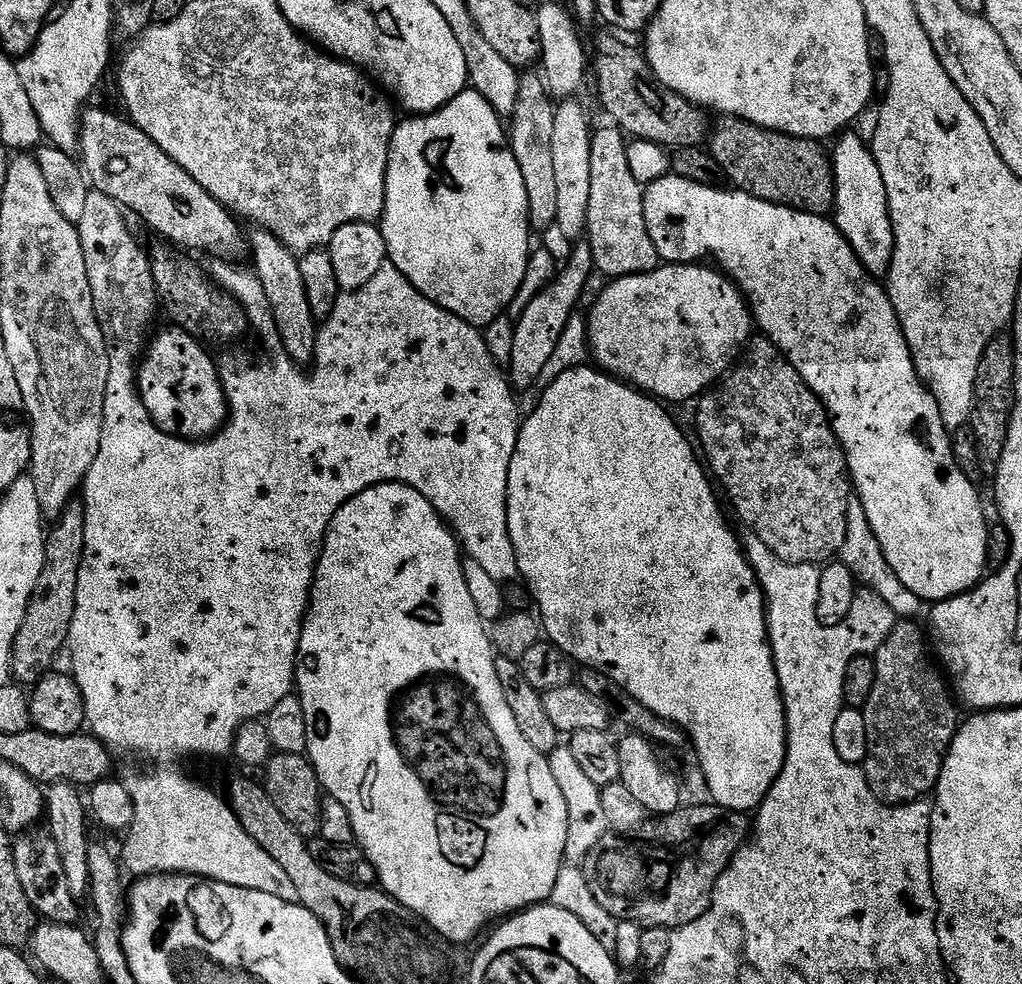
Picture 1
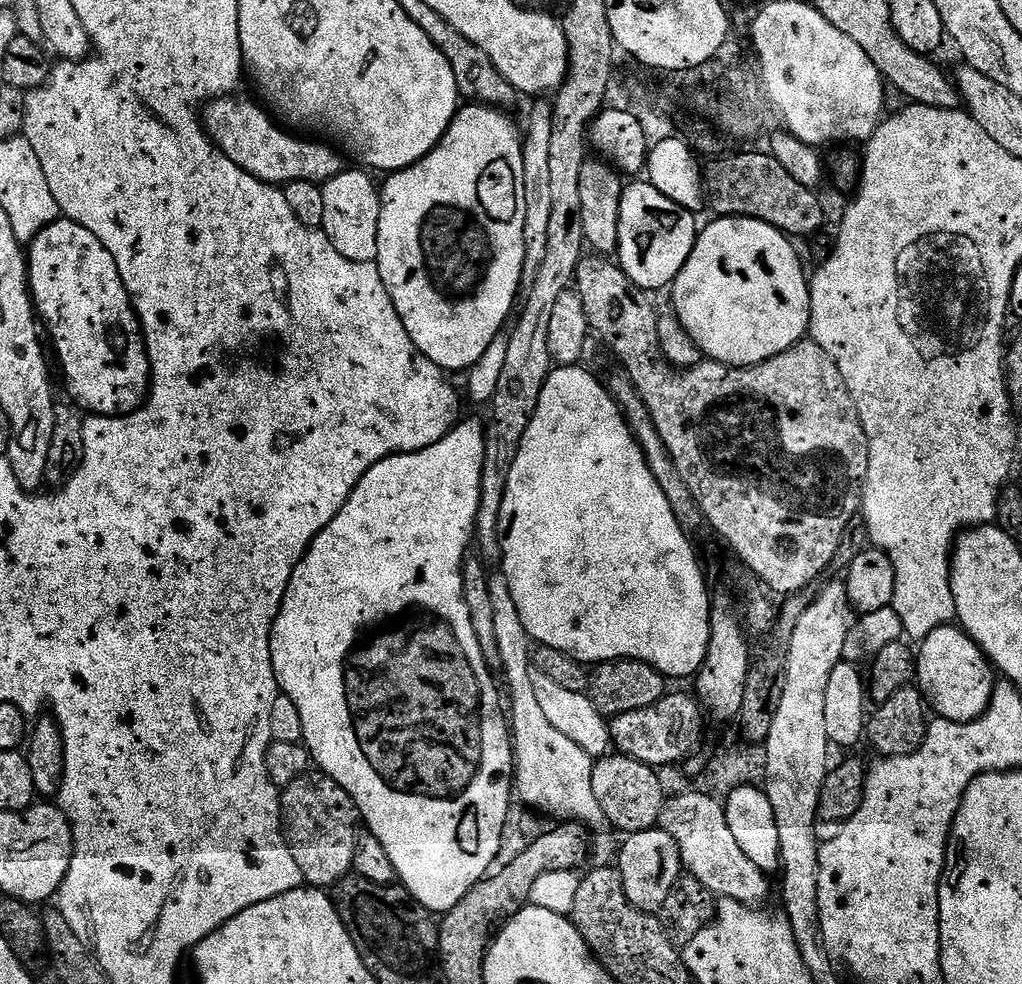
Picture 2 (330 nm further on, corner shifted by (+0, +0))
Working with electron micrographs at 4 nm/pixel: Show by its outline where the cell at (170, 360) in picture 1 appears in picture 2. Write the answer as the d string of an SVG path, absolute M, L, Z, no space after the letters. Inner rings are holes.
M58 218L33 238L26 252L26 263L32 303L43 327L44 324L48 327L48 336L56 347L56 356L64 371L64 384L73 396L71 399L88 414L129 416L135 412L148 399L152 367L148 361L144 329L110 250L106 250L86 226Z

